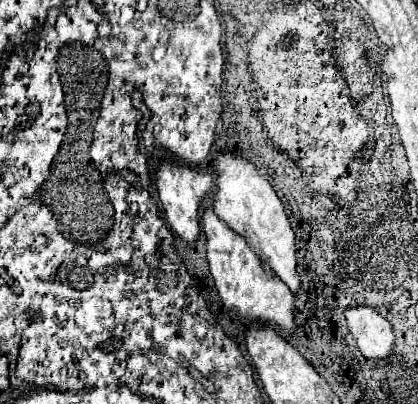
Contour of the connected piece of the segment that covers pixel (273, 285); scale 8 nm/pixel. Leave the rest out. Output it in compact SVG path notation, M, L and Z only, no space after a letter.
M209 207L201 215L201 225L207 237L207 263L209 271L215 279L217 293L227 309L235 309L241 317L261 321L261 323L275 323L283 327L287 333L295 331L293 323L293 295L289 287L271 271L271 267L261 261L247 241L229 229Z

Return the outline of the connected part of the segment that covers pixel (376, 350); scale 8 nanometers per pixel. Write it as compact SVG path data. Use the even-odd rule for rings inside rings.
M351 307L345 311L345 319L347 329L365 359L383 359L389 355L395 335L389 321L373 307Z

